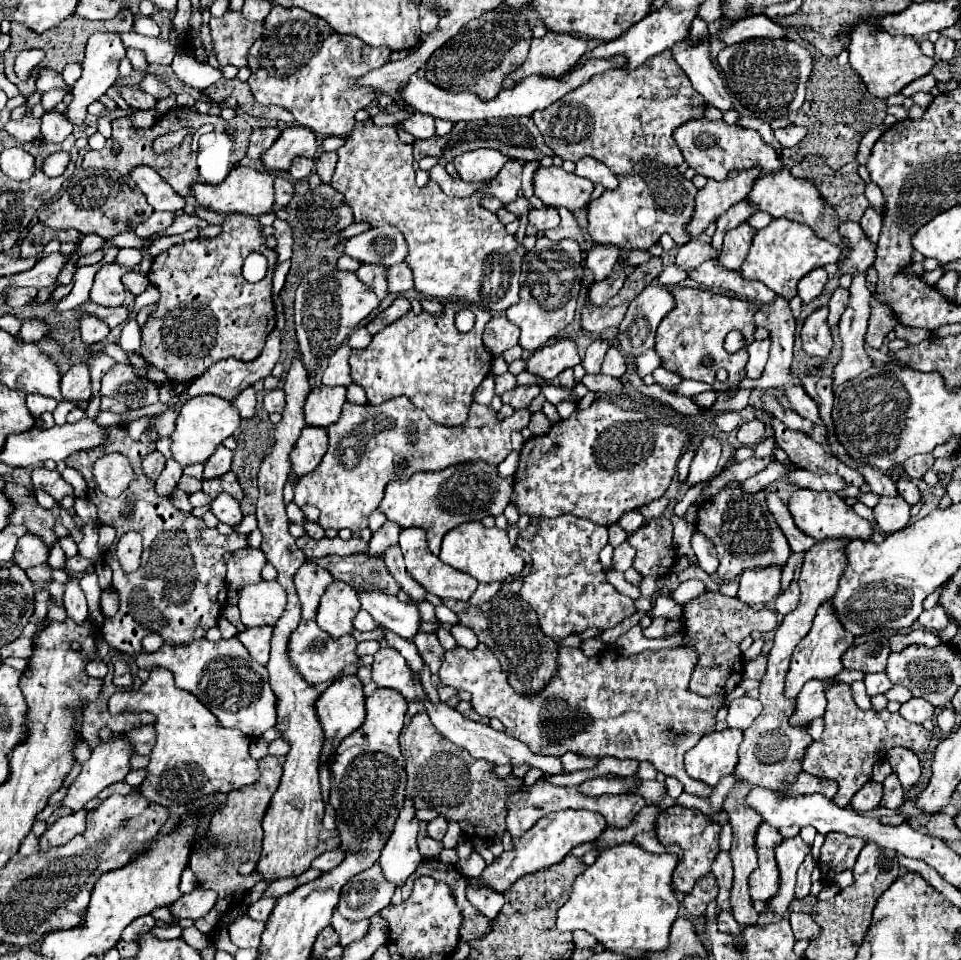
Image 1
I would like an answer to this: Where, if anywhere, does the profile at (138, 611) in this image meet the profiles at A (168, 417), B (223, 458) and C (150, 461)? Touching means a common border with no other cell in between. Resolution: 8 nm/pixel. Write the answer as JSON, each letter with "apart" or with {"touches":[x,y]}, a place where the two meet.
{"A":{"touches":[156,429]},"B":"apart","C":{"touches":[144,457]}}

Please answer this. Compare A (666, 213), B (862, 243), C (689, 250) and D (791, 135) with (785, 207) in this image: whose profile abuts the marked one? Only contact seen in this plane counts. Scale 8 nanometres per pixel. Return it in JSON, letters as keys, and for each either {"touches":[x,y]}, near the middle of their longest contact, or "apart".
{"A":"apart","B":{"touches":[841,236]},"C":"apart","D":"apart"}

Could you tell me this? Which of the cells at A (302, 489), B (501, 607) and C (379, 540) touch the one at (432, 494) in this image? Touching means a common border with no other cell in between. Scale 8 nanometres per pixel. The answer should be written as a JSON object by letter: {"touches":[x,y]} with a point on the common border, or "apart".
{"A":{"touches":[432,472]},"B":"apart","C":{"touches":[396,523]}}

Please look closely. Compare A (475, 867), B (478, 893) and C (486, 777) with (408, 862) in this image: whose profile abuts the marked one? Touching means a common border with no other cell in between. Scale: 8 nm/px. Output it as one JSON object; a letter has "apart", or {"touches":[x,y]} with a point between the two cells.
{"A":"apart","B":"apart","C":{"touches":[412,802]}}

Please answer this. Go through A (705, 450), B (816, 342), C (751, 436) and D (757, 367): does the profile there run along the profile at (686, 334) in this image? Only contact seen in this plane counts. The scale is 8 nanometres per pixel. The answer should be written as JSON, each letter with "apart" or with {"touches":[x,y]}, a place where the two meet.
{"A":"apart","B":"apart","C":"apart","D":{"touches":[747,359]}}

